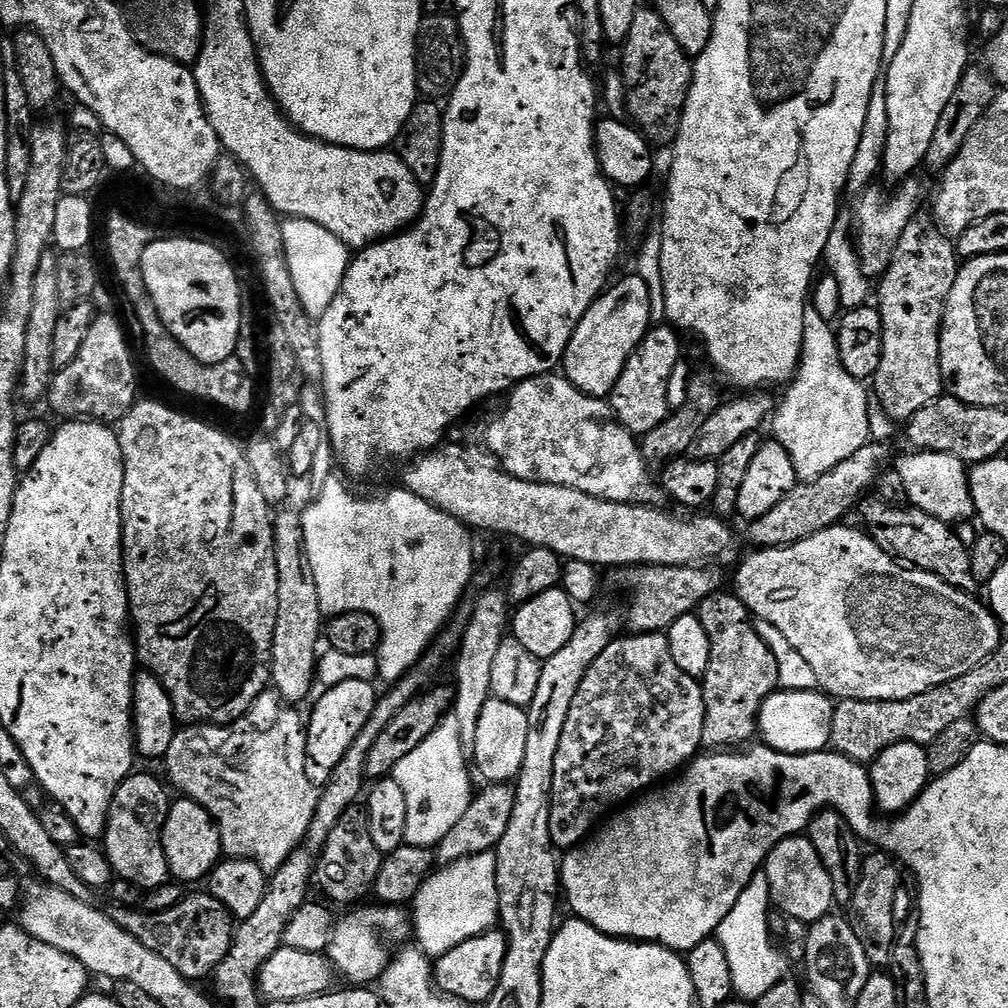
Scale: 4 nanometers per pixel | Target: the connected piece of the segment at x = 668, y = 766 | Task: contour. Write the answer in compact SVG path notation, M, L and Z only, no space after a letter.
M665 633L627 635L613 639L606 650L594 658L594 666L586 670L586 678L582 678L582 686L578 686L578 694L574 694L574 706L570 706L570 714L566 714L562 742L558 742L558 755L554 758L550 806L550 838L560 850L583 844L613 809L679 773L702 748L704 690L701 681L678 670L674 658L670 658Z

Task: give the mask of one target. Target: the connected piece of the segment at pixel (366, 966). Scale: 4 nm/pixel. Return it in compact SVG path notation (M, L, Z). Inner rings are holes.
M372 902L369 908L357 907L349 916L335 921L330 946L326 953L332 967L341 977L344 976L352 986L372 986L380 979L380 975L388 969L390 951L384 940L400 946L404 940L413 935L412 917L401 905Z

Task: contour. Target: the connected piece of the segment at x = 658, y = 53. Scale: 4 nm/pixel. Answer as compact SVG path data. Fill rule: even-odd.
M644 6L634 14L630 34L624 39L624 103L626 116L653 145L671 145L676 139L684 103L692 85L693 61L667 28L655 7Z

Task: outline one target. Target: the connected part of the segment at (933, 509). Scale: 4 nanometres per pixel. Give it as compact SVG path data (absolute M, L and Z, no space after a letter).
M919 450L894 462L896 472L905 483L909 503L924 513L951 524L971 521L975 517L972 492L969 490L968 468L964 461L941 452Z

